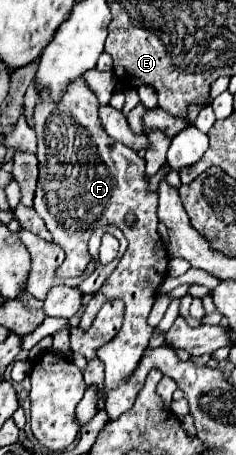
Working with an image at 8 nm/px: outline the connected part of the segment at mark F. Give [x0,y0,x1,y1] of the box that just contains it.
[33,81,169,395]

